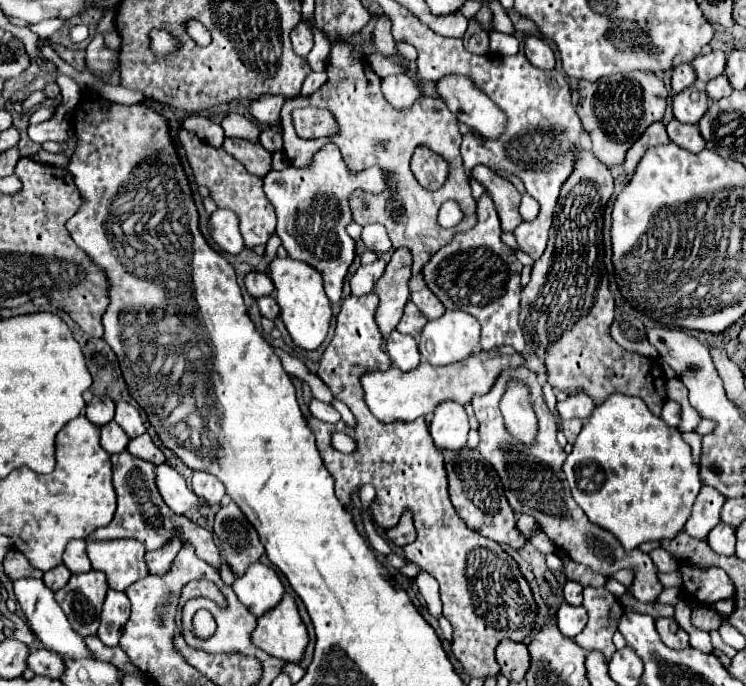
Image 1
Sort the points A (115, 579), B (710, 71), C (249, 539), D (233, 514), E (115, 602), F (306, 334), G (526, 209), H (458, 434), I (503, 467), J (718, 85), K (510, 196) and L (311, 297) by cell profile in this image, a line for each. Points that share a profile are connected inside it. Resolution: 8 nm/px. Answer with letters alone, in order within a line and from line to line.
A
B
C D
E
F L
G
H
I
J
K

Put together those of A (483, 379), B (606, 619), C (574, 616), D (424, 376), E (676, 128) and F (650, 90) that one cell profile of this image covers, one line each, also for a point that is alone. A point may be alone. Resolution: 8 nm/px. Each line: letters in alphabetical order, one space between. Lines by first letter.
A D
B
C
E
F

